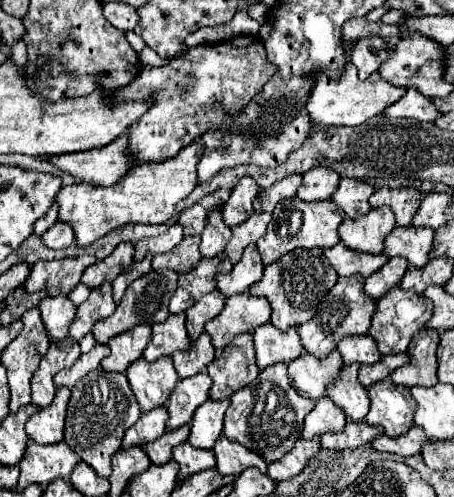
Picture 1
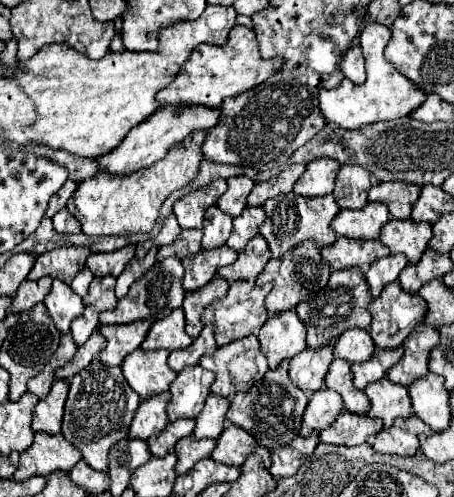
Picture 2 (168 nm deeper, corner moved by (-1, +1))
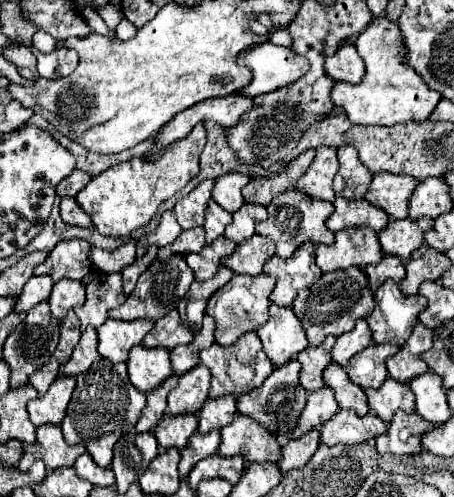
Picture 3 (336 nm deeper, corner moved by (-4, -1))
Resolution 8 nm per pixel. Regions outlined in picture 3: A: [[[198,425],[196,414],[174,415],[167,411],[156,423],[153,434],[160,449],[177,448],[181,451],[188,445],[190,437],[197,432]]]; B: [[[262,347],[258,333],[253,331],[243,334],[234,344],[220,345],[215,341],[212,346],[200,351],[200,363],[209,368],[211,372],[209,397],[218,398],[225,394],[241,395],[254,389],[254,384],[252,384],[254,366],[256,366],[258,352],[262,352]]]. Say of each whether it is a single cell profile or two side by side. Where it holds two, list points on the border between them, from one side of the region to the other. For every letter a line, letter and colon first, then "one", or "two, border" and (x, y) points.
A: one
B: one

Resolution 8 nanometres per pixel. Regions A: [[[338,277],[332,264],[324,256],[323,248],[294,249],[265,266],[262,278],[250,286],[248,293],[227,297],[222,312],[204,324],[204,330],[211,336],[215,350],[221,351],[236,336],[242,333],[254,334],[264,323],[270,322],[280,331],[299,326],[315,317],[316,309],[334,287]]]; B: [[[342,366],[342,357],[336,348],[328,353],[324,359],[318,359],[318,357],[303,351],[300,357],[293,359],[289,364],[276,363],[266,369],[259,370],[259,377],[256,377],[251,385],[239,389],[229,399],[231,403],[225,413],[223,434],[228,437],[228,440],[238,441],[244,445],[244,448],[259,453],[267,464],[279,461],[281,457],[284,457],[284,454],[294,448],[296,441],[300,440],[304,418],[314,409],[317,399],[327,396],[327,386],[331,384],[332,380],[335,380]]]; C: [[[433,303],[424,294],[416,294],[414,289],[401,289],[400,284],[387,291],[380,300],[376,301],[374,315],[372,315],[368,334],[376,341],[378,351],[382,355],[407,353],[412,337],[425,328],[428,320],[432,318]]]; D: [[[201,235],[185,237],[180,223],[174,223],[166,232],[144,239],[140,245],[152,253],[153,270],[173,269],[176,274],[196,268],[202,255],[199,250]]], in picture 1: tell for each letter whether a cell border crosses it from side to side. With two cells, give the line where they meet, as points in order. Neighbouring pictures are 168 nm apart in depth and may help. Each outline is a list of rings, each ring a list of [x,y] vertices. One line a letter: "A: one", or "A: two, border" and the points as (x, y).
A: two, border (248, 293), (263, 296), (269, 302), (271, 308), (269, 321)
B: two, border (287, 364), (287, 375), (292, 386), (302, 396), (314, 402)
C: one
D: two, border (184, 236), (170, 250), (154, 254)

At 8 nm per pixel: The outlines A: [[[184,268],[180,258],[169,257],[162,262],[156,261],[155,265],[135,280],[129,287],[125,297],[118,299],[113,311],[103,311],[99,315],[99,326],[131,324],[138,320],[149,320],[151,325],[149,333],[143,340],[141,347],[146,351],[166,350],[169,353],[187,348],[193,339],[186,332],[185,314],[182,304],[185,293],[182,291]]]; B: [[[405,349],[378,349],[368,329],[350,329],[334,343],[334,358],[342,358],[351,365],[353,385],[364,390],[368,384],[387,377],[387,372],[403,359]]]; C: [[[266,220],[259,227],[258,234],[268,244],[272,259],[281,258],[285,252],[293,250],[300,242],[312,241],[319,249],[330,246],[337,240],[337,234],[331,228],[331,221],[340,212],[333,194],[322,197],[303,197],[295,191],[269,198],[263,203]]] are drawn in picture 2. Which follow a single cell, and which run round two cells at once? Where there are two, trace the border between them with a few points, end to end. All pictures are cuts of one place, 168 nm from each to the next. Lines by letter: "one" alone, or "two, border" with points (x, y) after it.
A: two, border (181, 308), (176, 307), (153, 322)
B: two, border (377, 348), (367, 359), (352, 365)
C: one

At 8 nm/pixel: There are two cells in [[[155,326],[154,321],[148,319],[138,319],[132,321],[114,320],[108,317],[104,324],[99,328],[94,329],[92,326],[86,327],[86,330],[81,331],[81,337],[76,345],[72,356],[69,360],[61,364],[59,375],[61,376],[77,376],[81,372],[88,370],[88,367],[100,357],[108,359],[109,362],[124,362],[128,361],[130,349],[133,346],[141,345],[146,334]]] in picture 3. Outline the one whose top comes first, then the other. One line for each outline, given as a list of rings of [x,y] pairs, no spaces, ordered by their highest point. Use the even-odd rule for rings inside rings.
[[[108,317],[104,324],[95,329],[98,353],[109,362],[126,363],[130,349],[141,345],[153,326],[154,321],[148,319],[124,321]]]
[[[88,326],[86,330],[81,331],[80,340],[72,352],[72,356],[64,364],[61,364],[59,375],[75,377],[88,370],[88,367],[100,357],[97,349],[96,330],[92,326]]]

